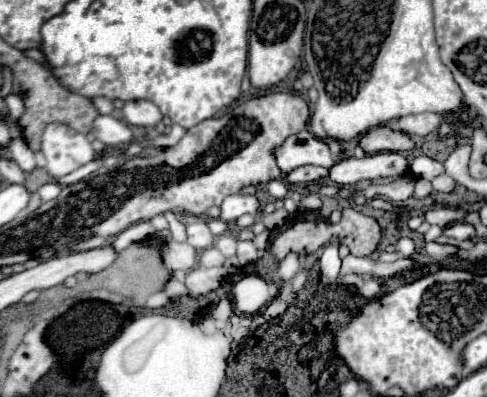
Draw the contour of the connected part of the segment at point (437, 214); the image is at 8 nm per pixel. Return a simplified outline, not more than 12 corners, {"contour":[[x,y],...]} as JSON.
{"contour":[[437,207],[425,213],[431,225],[465,223],[463,207]]}

